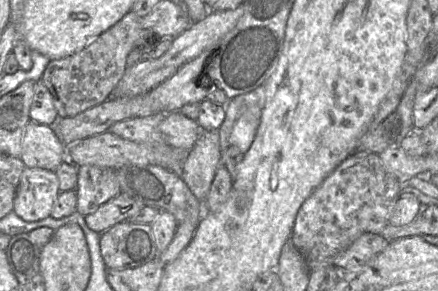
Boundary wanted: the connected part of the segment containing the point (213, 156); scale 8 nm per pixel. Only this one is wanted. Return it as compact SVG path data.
M201 131L189 152L181 177L195 197L205 203L218 166L222 151L218 131Z

